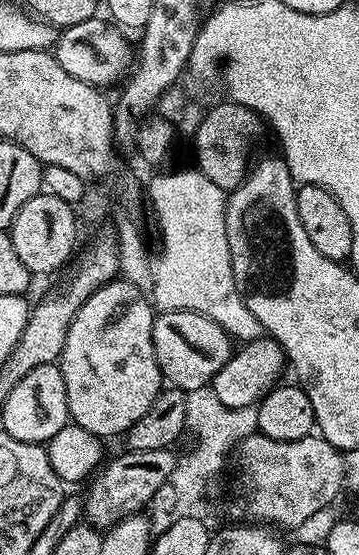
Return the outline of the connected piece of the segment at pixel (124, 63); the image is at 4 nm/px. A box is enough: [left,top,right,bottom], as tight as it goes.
[53,17,133,89]

